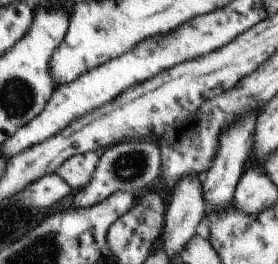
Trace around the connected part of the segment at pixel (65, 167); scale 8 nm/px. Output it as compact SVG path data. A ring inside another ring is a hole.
M99 152L73 155L57 168L56 173L71 186L73 192L79 191L91 180L99 157Z

